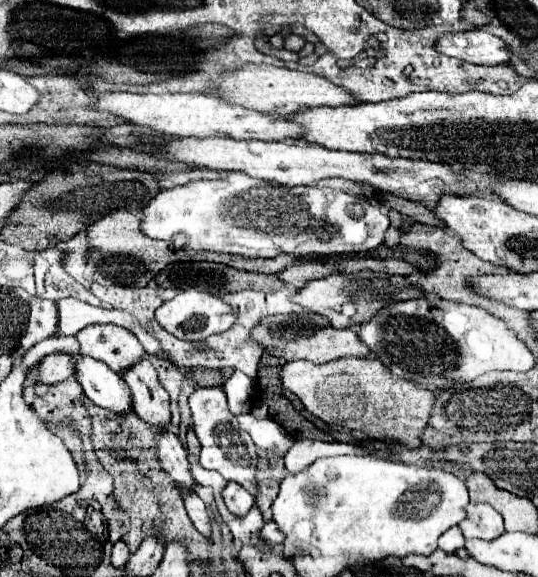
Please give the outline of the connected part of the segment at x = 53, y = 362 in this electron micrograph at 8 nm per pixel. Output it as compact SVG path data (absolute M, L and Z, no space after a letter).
M53 353L51 357L45 357L41 361L37 383L55 385L71 375L75 375L75 361L71 361L71 357L67 357L67 353Z

